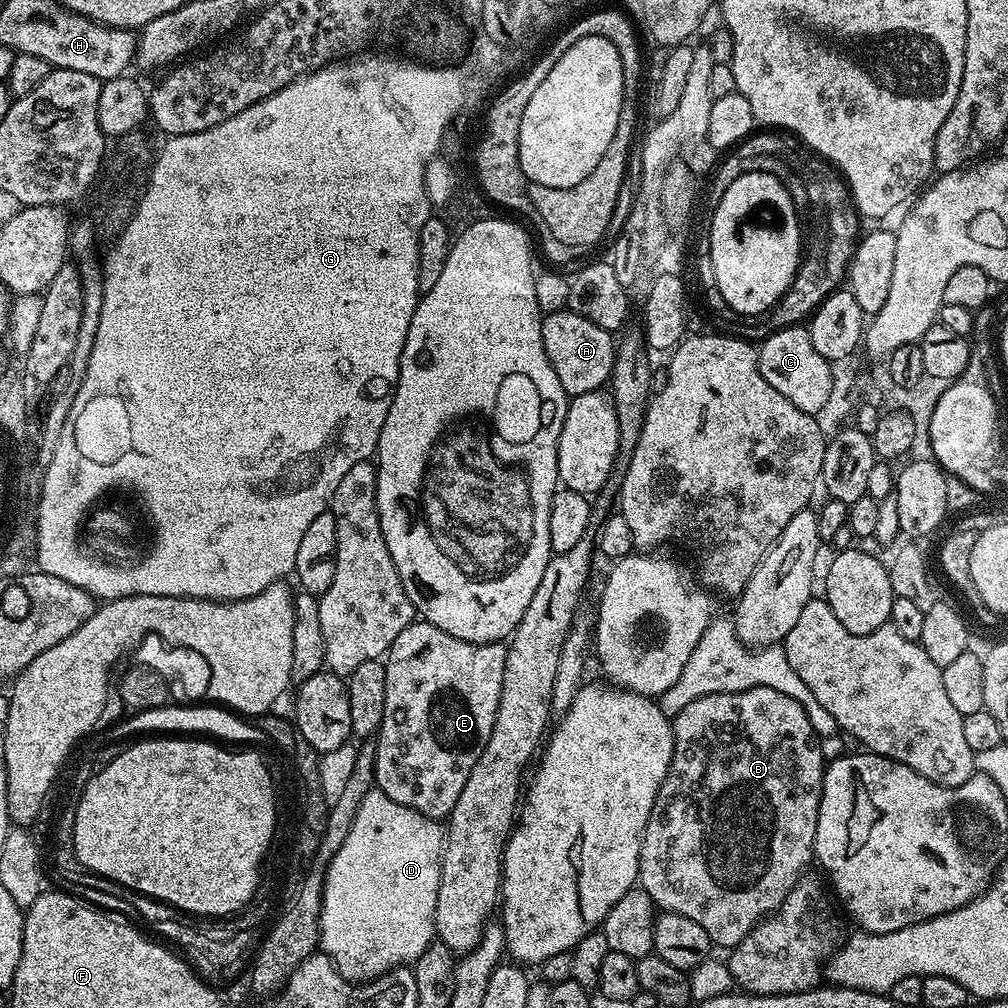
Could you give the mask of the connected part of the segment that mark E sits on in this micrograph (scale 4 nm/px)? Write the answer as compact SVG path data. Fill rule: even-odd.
M417 619L389 646L386 653L386 710L382 714L378 739L375 741L375 787L380 789L386 798L394 798L402 806L410 806L423 816L440 822L454 810L454 802L458 802L458 794L462 794L462 786L466 786L466 778L470 778L470 770L474 770L474 762L482 758L482 750L486 750L486 742L490 742L490 734L494 730L494 718L498 714L498 702L502 698L502 678L506 674L507 647L503 643L471 644L462 638L454 638L454 634L446 634L446 630L438 630L438 626L429 624L427 620Z

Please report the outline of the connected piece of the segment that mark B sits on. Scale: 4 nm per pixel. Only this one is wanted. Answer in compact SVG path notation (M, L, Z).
M758 686L741 692L726 694L706 694L706 698L698 698L690 702L686 710L682 710L672 720L674 734L674 758L670 762L670 770L656 791L656 801L650 810L650 818L646 822L644 837L640 843L640 875L639 887L652 899L657 909L674 914L682 914L691 918L706 930L713 945L724 947L724 950L735 948L754 926L766 916L771 916L782 906L786 894L794 890L794 886L809 871L808 863L814 860L814 838L818 826L818 806L822 794L822 782L826 767L826 755L820 749L821 741L816 731L810 726L810 718L806 718L806 710L794 702L794 698L786 698L786 694L778 694L778 690L770 690L766 686Z

